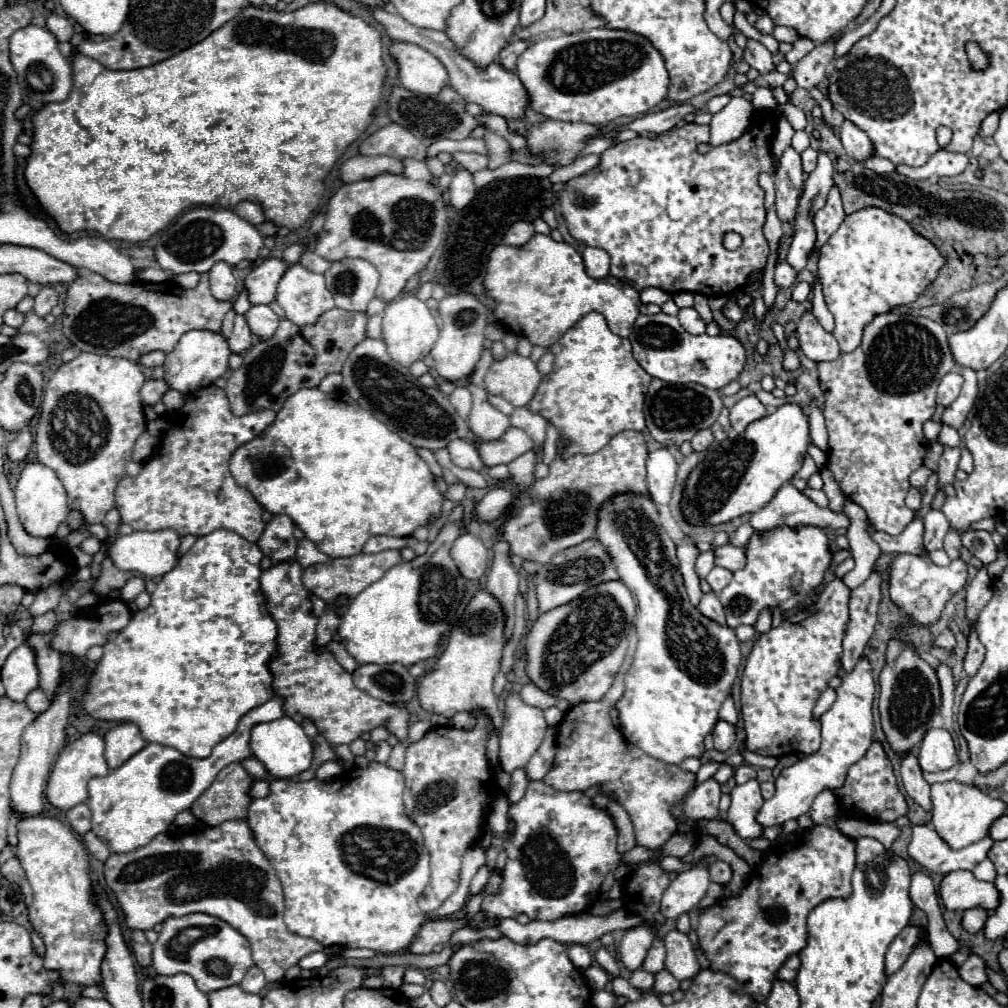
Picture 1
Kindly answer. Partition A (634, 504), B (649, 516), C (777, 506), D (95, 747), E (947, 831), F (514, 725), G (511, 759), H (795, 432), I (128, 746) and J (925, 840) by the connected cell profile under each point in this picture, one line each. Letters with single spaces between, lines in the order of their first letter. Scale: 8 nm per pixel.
A B
C
D
E
F G
H
I
J

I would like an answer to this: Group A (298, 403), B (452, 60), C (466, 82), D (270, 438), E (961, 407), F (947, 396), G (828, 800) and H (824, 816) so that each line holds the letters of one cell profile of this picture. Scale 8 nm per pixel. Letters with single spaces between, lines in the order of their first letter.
A D
B C
E
F
G H

